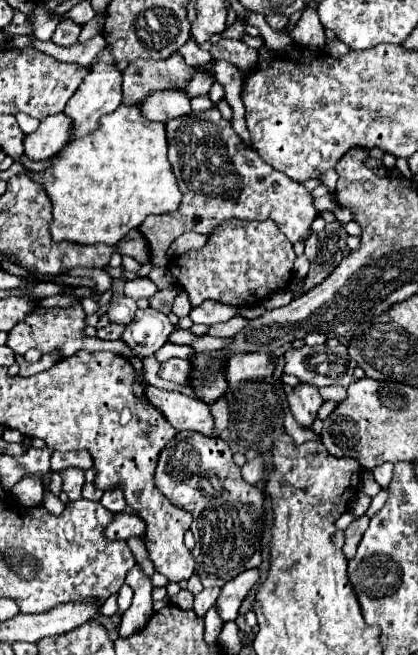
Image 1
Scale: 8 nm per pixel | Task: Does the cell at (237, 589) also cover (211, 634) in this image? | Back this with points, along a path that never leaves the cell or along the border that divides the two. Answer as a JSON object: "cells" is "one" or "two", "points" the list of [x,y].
{"cells":"two","points":[[216,604],[218,607],[219,615],[221,616],[221,619],[223,619],[224,622]]}

